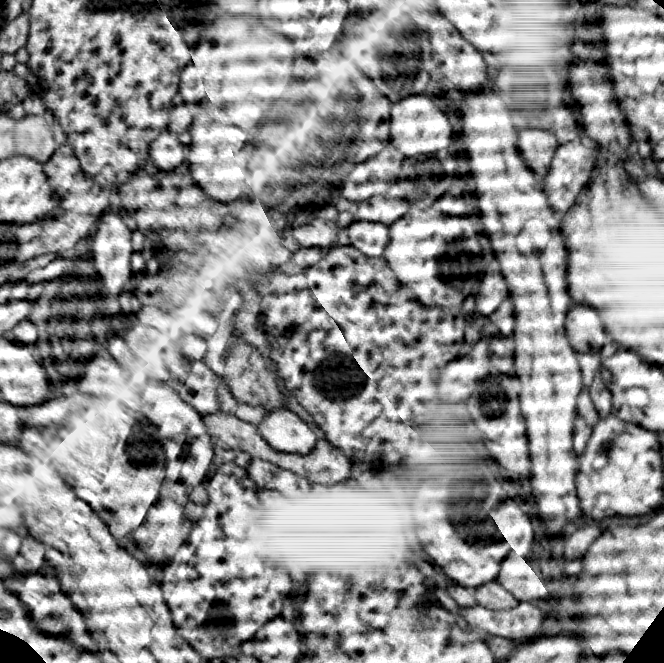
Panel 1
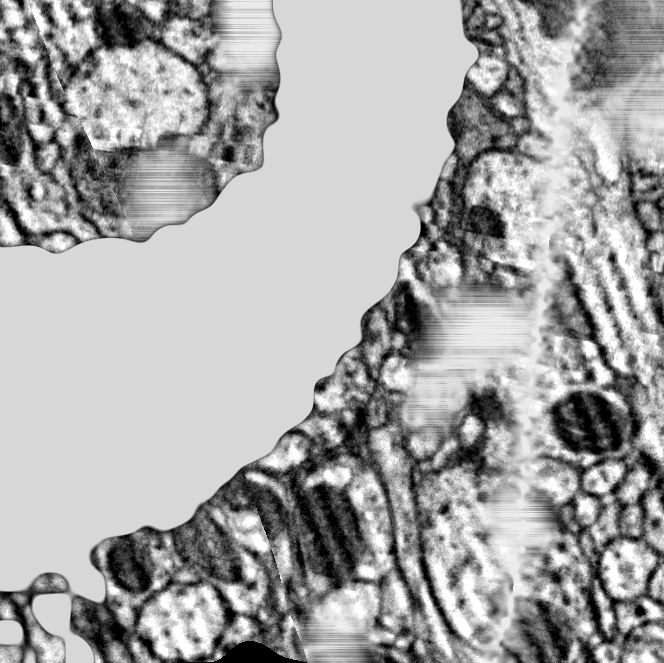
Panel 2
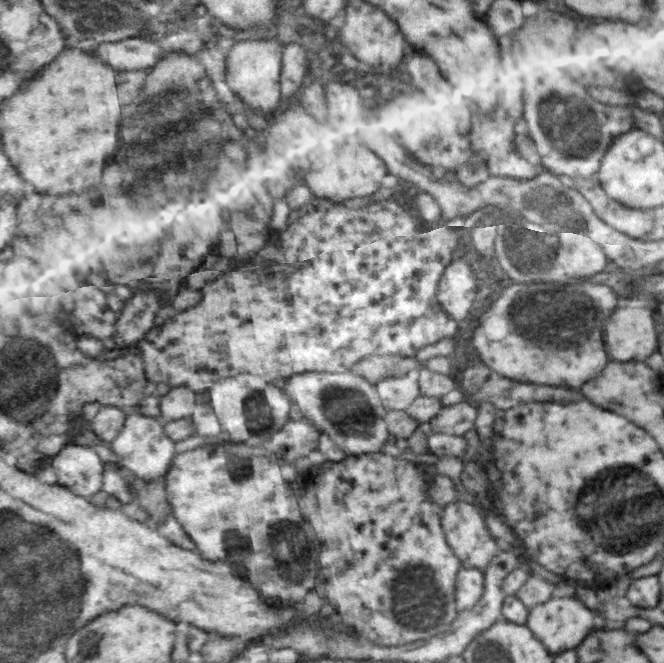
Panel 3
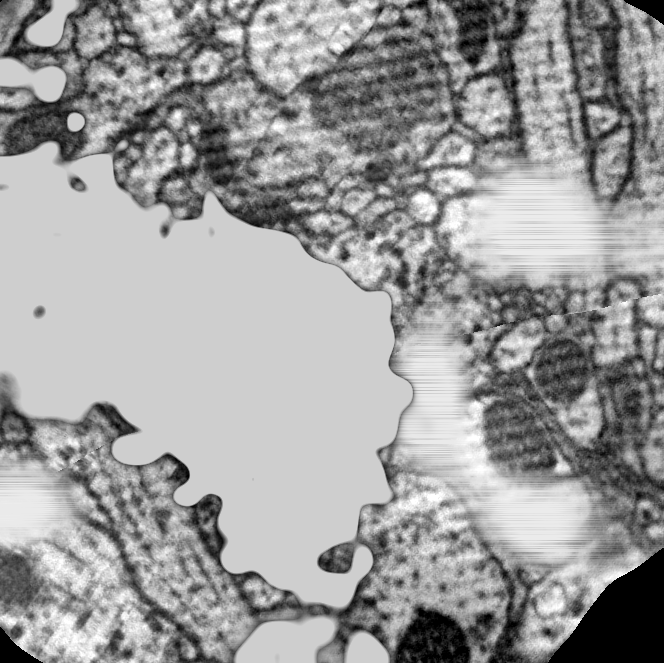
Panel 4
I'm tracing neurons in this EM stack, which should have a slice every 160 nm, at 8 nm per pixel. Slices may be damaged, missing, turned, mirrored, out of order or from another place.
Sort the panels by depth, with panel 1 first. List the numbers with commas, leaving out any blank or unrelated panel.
1, 4, 2, 3

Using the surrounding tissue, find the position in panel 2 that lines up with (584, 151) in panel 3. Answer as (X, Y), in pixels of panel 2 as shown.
(148, 566)

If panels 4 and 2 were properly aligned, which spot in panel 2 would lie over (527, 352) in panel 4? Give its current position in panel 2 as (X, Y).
(259, 475)

